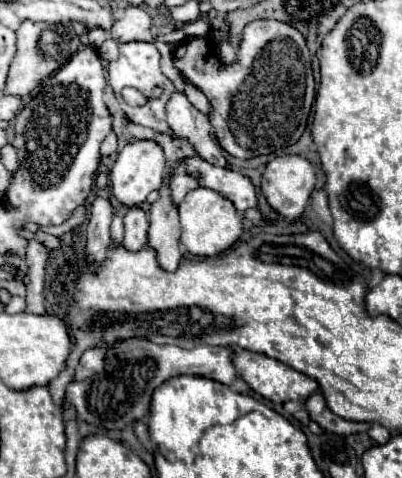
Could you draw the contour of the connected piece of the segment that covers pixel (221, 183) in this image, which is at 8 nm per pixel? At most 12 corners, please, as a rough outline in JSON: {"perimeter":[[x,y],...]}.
{"perimeter":[[185,158],[201,186],[217,190],[239,212],[259,204],[251,178]]}

